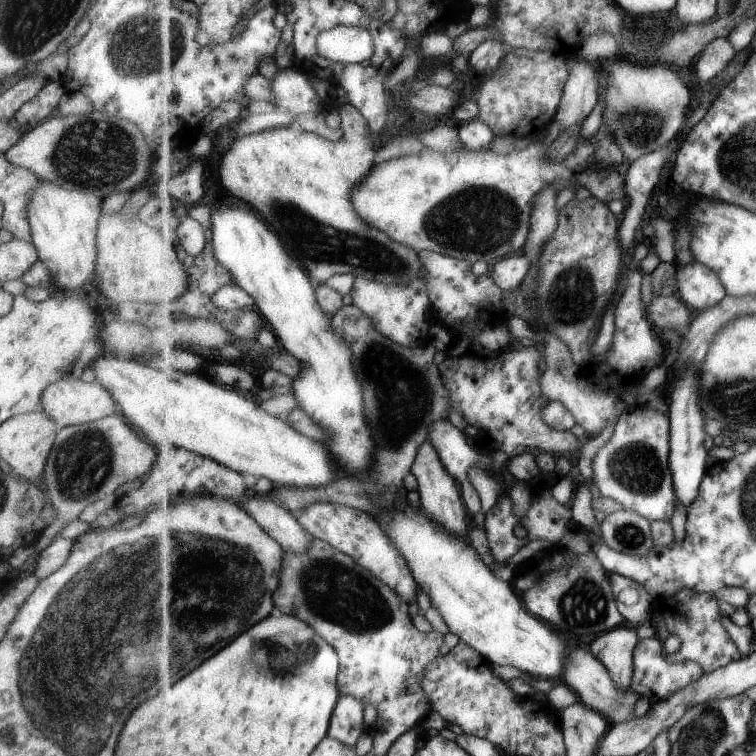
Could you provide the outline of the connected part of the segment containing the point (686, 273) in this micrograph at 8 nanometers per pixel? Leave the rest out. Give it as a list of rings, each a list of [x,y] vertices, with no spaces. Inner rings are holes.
[[[699,261],[682,269],[676,266],[678,295],[694,310],[702,312],[715,308],[729,295],[720,276]]]

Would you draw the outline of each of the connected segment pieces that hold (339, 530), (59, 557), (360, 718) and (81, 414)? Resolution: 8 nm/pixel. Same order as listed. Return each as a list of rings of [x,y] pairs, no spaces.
[[[316,502],[300,510],[296,515],[301,521],[302,527],[310,530],[314,538],[326,540],[332,544],[336,550],[342,550],[350,554],[352,558],[358,558],[358,563],[370,568],[385,584],[392,586],[406,601],[414,600],[418,596],[418,582],[404,558],[404,554],[398,550],[394,540],[384,532],[382,524],[374,520],[370,514],[364,514],[362,510],[348,508],[342,504],[332,504],[332,502]]]
[[[56,537],[52,544],[40,552],[32,573],[40,580],[56,573],[69,558],[73,541]]]
[[[342,696],[331,721],[329,737],[355,746],[362,734],[369,732],[365,722],[366,708],[364,701],[354,696]]]
[[[61,379],[51,383],[42,392],[41,402],[43,411],[54,420],[58,430],[69,425],[98,421],[118,412],[117,403],[105,387],[99,382],[84,383],[80,379]]]

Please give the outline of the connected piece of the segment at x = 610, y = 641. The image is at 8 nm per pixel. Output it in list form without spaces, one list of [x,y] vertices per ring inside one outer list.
[[[627,623],[598,637],[591,652],[608,668],[616,683],[632,689],[635,674],[635,651],[640,644],[640,625]]]

